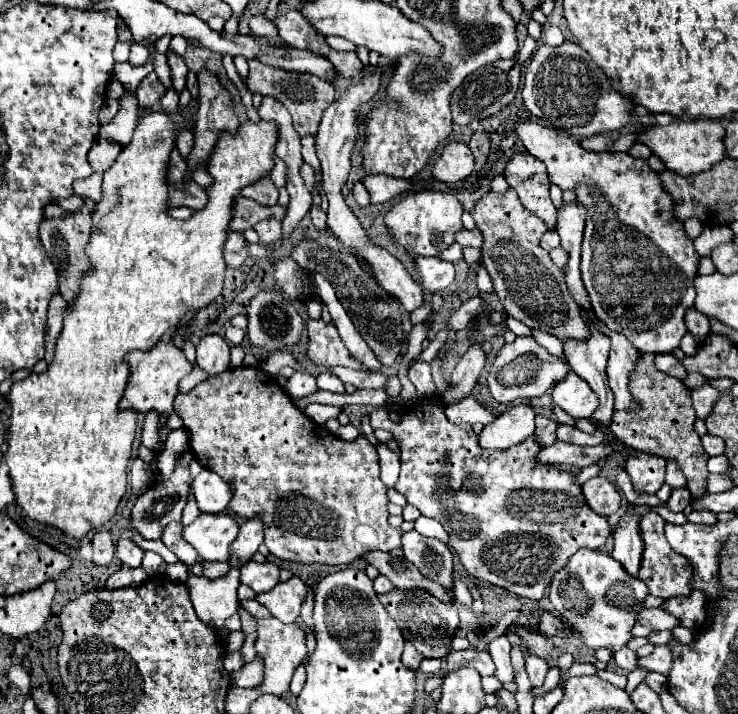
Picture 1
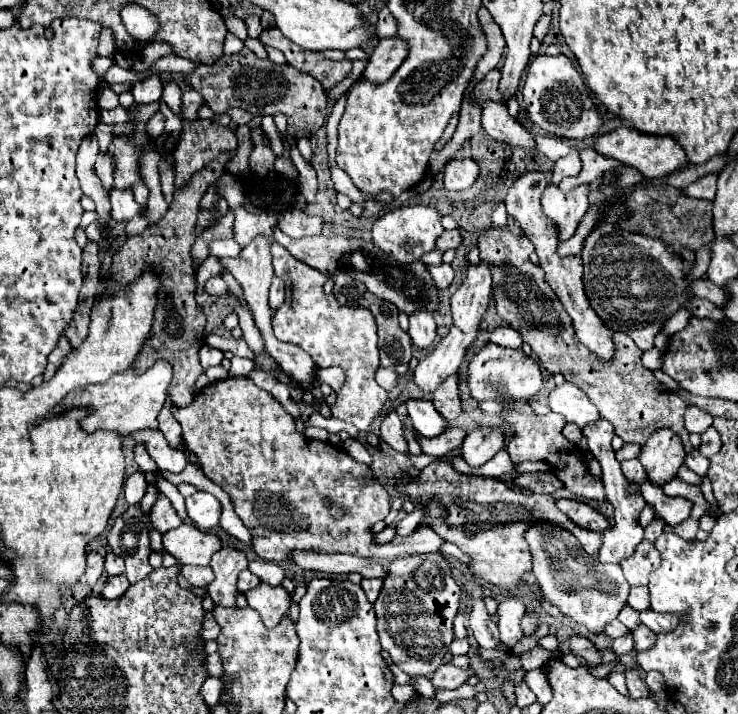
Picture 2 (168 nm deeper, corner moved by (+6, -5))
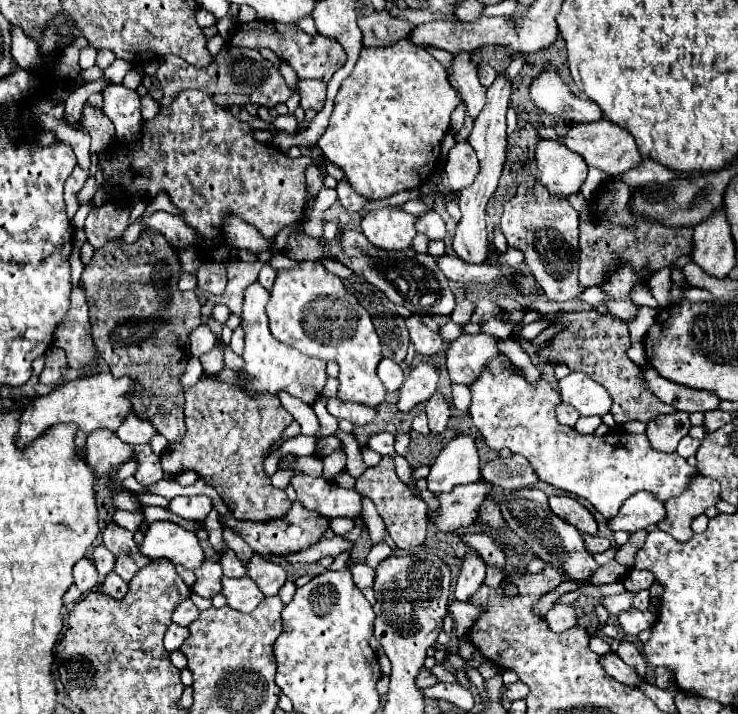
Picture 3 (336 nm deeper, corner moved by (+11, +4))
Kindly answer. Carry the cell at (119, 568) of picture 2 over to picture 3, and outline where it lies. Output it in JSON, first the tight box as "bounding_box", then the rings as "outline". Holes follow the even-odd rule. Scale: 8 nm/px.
{"bounding_box":[92,545,114,577],"outline":[[[98,545],[92,553],[92,563],[98,569],[98,573],[102,577],[106,577],[114,569],[114,555],[104,545]]]}

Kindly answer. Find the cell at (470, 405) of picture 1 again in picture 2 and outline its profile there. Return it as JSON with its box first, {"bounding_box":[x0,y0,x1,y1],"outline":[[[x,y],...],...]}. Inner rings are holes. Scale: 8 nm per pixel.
{"bounding_box":[405,398,449,438],"outline":[[[409,398],[405,402],[407,406],[407,412],[413,420],[413,426],[415,430],[421,434],[421,436],[427,436],[427,438],[433,438],[433,436],[439,436],[443,434],[449,424],[441,418],[441,414],[437,414],[435,406],[431,400],[415,400],[415,398]]]}

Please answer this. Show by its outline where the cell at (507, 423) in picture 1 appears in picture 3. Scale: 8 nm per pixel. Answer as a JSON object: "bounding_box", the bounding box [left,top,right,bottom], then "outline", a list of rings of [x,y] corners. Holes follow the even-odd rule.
{"bounding_box":[428,435,480,495],"outline":[[[458,435],[436,457],[428,475],[428,489],[438,495],[452,491],[456,485],[476,483],[478,479],[480,465],[476,439],[470,435]]]}

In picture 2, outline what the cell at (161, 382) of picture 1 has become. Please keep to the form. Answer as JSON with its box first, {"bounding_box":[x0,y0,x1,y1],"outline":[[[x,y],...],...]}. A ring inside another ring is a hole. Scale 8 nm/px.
{"bounding_box":[55,360,173,436],"outline":[[[157,360],[147,372],[135,374],[133,368],[123,370],[113,374],[107,382],[103,384],[89,384],[85,390],[75,390],[71,392],[55,412],[67,410],[69,406],[85,406],[91,410],[87,418],[81,420],[83,430],[87,432],[97,432],[97,430],[113,430],[123,436],[129,436],[131,432],[137,430],[157,430],[159,422],[157,416],[163,408],[163,402],[167,398],[167,388],[171,384],[173,376],[173,366],[165,360]]]}

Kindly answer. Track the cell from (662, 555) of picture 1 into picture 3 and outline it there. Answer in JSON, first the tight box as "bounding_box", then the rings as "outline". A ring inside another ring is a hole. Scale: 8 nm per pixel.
{"bounding_box":[592,561,628,585],"outline":[[[616,561],[606,563],[604,567],[598,567],[596,573],[592,575],[592,585],[604,585],[604,583],[616,583],[616,581],[624,581],[628,569]]]}

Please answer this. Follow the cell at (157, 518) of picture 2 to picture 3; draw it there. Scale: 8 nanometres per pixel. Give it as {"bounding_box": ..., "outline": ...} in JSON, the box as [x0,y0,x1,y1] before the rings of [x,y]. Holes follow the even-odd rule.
{"bounding_box":[134,443,164,485],"outline":[[[148,443],[134,445],[134,455],[136,455],[136,463],[138,463],[138,469],[136,469],[134,477],[136,477],[138,483],[152,485],[152,483],[156,483],[164,477],[160,457],[152,451],[152,447]]]}

